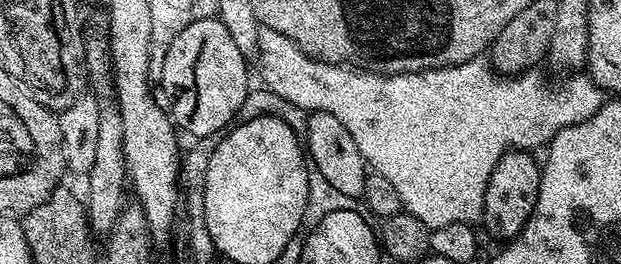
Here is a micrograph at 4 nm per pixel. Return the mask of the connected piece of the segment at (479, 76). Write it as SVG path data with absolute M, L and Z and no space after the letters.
M262 26L257 29L256 50L260 59L260 75L264 78L263 86L309 113L334 113L334 117L346 125L350 137L354 137L354 145L358 145L365 164L398 189L403 210L424 221L430 229L455 223L479 224L484 217L484 194L490 173L505 151L543 148L563 127L591 119L602 106L600 88L593 85L584 73L574 76L557 91L551 91L544 84L539 70L526 71L515 77L501 77L479 58L457 67L438 67L434 71L418 71L414 75L373 75L311 59L292 41L282 37L282 33L275 34L274 29Z

